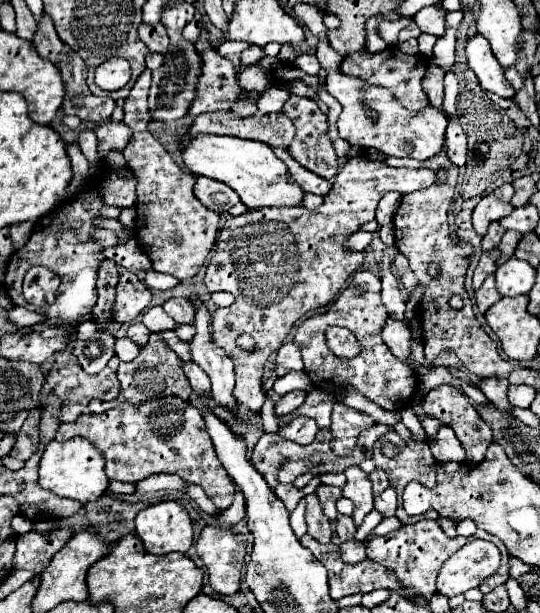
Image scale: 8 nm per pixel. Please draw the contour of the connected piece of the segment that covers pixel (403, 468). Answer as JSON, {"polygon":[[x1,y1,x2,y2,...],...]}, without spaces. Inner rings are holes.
{"polygon":[[390,429,386,435,382,435,382,437,374,443,374,457,372,457,372,461,374,461,374,465,376,465,378,469,384,469,384,471,388,473,390,485,392,485,392,487,396,489,396,493,398,493,398,511,396,511,396,517,398,517,404,525,416,523,416,521,420,521,420,519,438,519,438,513,434,513,434,511,426,511,424,515,410,517,410,515,406,515,406,511,402,509,402,491,404,491,404,487,406,487,410,481,418,481,418,483,422,483,424,487,434,487,434,485,436,485,436,461,434,461,432,453,430,453,430,447,428,447,426,441,414,441,414,439,404,441,394,429],[384,441,392,441,394,445,398,445,400,453,398,453,394,459,388,459,388,457,382,455,380,447,384,445]]}

